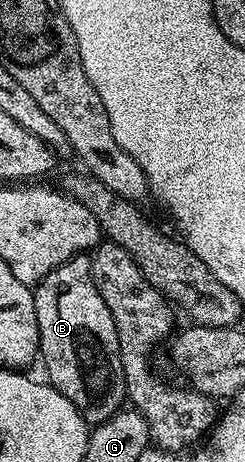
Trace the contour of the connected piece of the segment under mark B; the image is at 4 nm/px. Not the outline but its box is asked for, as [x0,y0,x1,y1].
[33,254,126,426]

